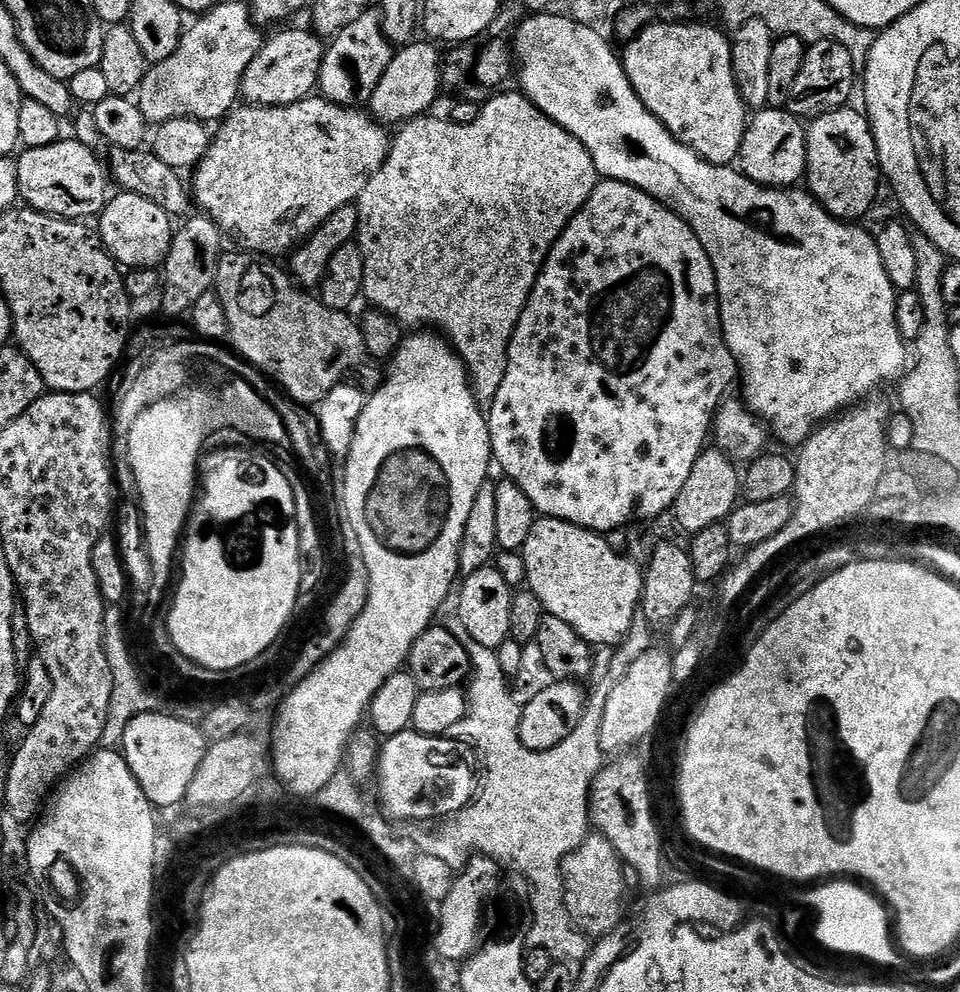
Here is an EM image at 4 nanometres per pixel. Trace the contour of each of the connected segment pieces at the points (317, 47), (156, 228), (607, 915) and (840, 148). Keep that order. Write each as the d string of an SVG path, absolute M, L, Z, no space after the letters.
M288 28L277 36L269 35L265 39L258 58L250 62L244 81L240 83L243 99L248 99L245 101L249 105L282 108L285 104L307 100L317 91L326 44L315 31L307 31Z
M121 191L105 203L98 217L98 235L108 255L121 269L156 268L168 256L174 235L174 220L162 206L133 192Z
M588 834L576 850L561 863L560 877L565 880L565 902L569 907L576 927L589 938L608 936L622 923L624 912L625 865L607 838L599 834Z
M852 106L835 108L833 112L815 117L807 125L806 131L807 191L836 219L863 221L882 185L880 159L867 115L863 111L855 112Z

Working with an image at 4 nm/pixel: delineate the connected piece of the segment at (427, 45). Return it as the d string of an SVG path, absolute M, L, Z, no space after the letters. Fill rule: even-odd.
M413 42L403 45L393 55L386 74L378 82L370 101L370 112L375 119L385 126L403 125L425 115L442 89L442 56L436 53L437 45L432 42Z

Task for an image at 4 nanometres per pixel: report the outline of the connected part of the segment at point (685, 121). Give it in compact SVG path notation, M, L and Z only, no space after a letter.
M669 22L670 24L649 23L643 28L639 36L635 39L627 41L625 52L622 52L622 63L624 65L624 73L628 75L630 86L638 94L640 101L646 106L646 110L650 110L650 114L654 114L662 122L662 126L666 126L666 130L678 142L682 142L690 150L694 150L698 156L711 164L731 165L733 161L740 155L740 147L742 146L742 138L744 132L748 128L750 119L749 109L746 107L744 99L740 96L740 91L736 85L736 79L732 73L732 41L727 35L723 36L716 28L711 28L708 24L690 24L691 22Z

